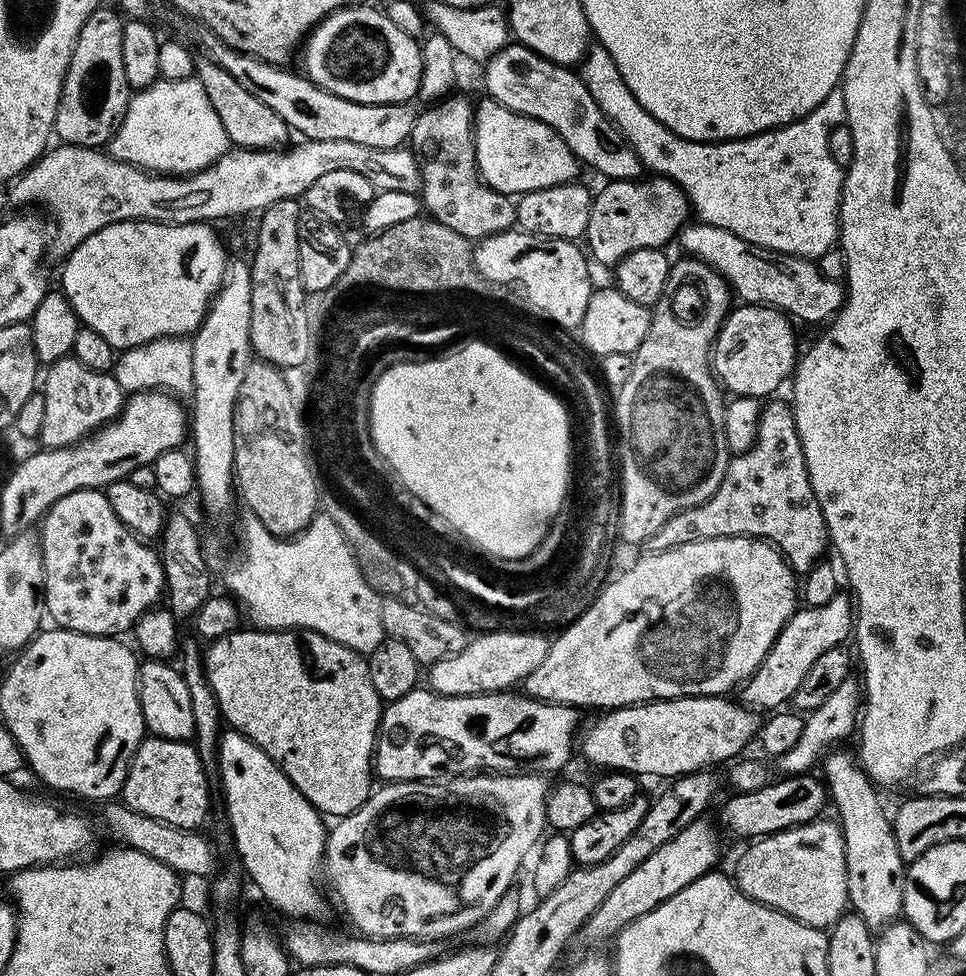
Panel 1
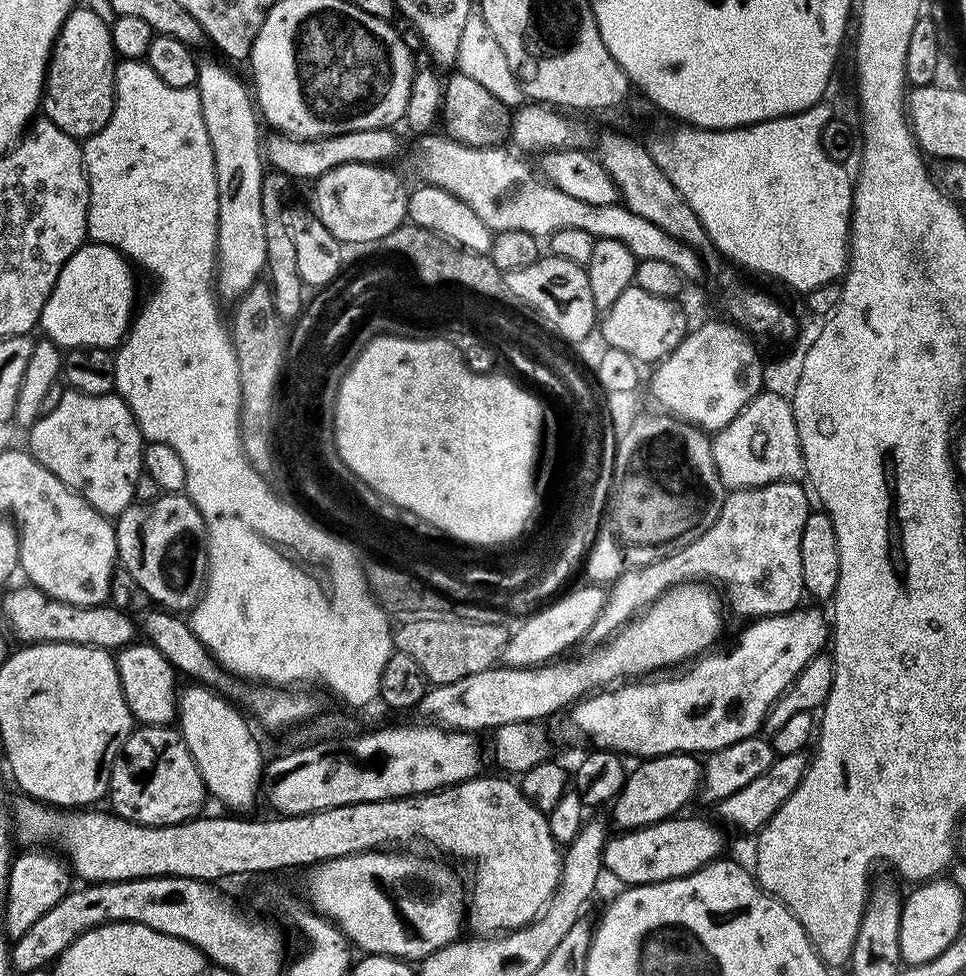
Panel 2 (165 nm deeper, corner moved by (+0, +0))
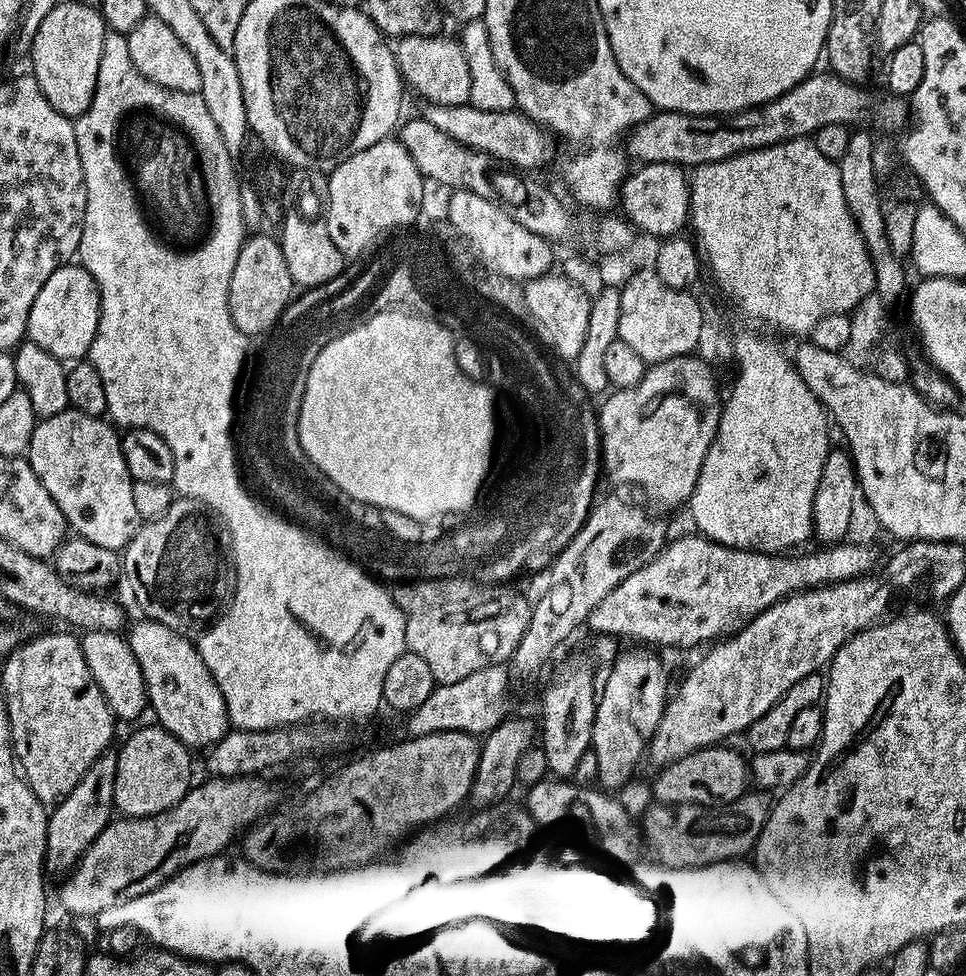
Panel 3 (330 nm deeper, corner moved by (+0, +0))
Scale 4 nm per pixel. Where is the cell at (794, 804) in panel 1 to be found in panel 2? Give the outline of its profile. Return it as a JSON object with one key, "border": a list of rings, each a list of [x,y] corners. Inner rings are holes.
{"border":[[[687,816],[669,817],[662,823],[644,828],[627,829],[613,835],[604,848],[605,871],[614,874],[623,885],[660,884],[678,877],[686,877],[725,852],[726,838],[717,823]]]}

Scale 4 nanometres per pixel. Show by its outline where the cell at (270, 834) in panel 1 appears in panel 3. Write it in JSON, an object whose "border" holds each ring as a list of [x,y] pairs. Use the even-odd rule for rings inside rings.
{"border":[[[140,618],[130,628],[126,639],[130,650],[134,650],[134,658],[138,658],[138,666],[142,666],[150,712],[160,719],[159,727],[174,734],[190,750],[211,748],[228,733],[230,725],[222,690],[218,690],[218,682],[214,682],[206,662],[202,662],[199,647],[189,637],[162,626],[157,620]]]}

